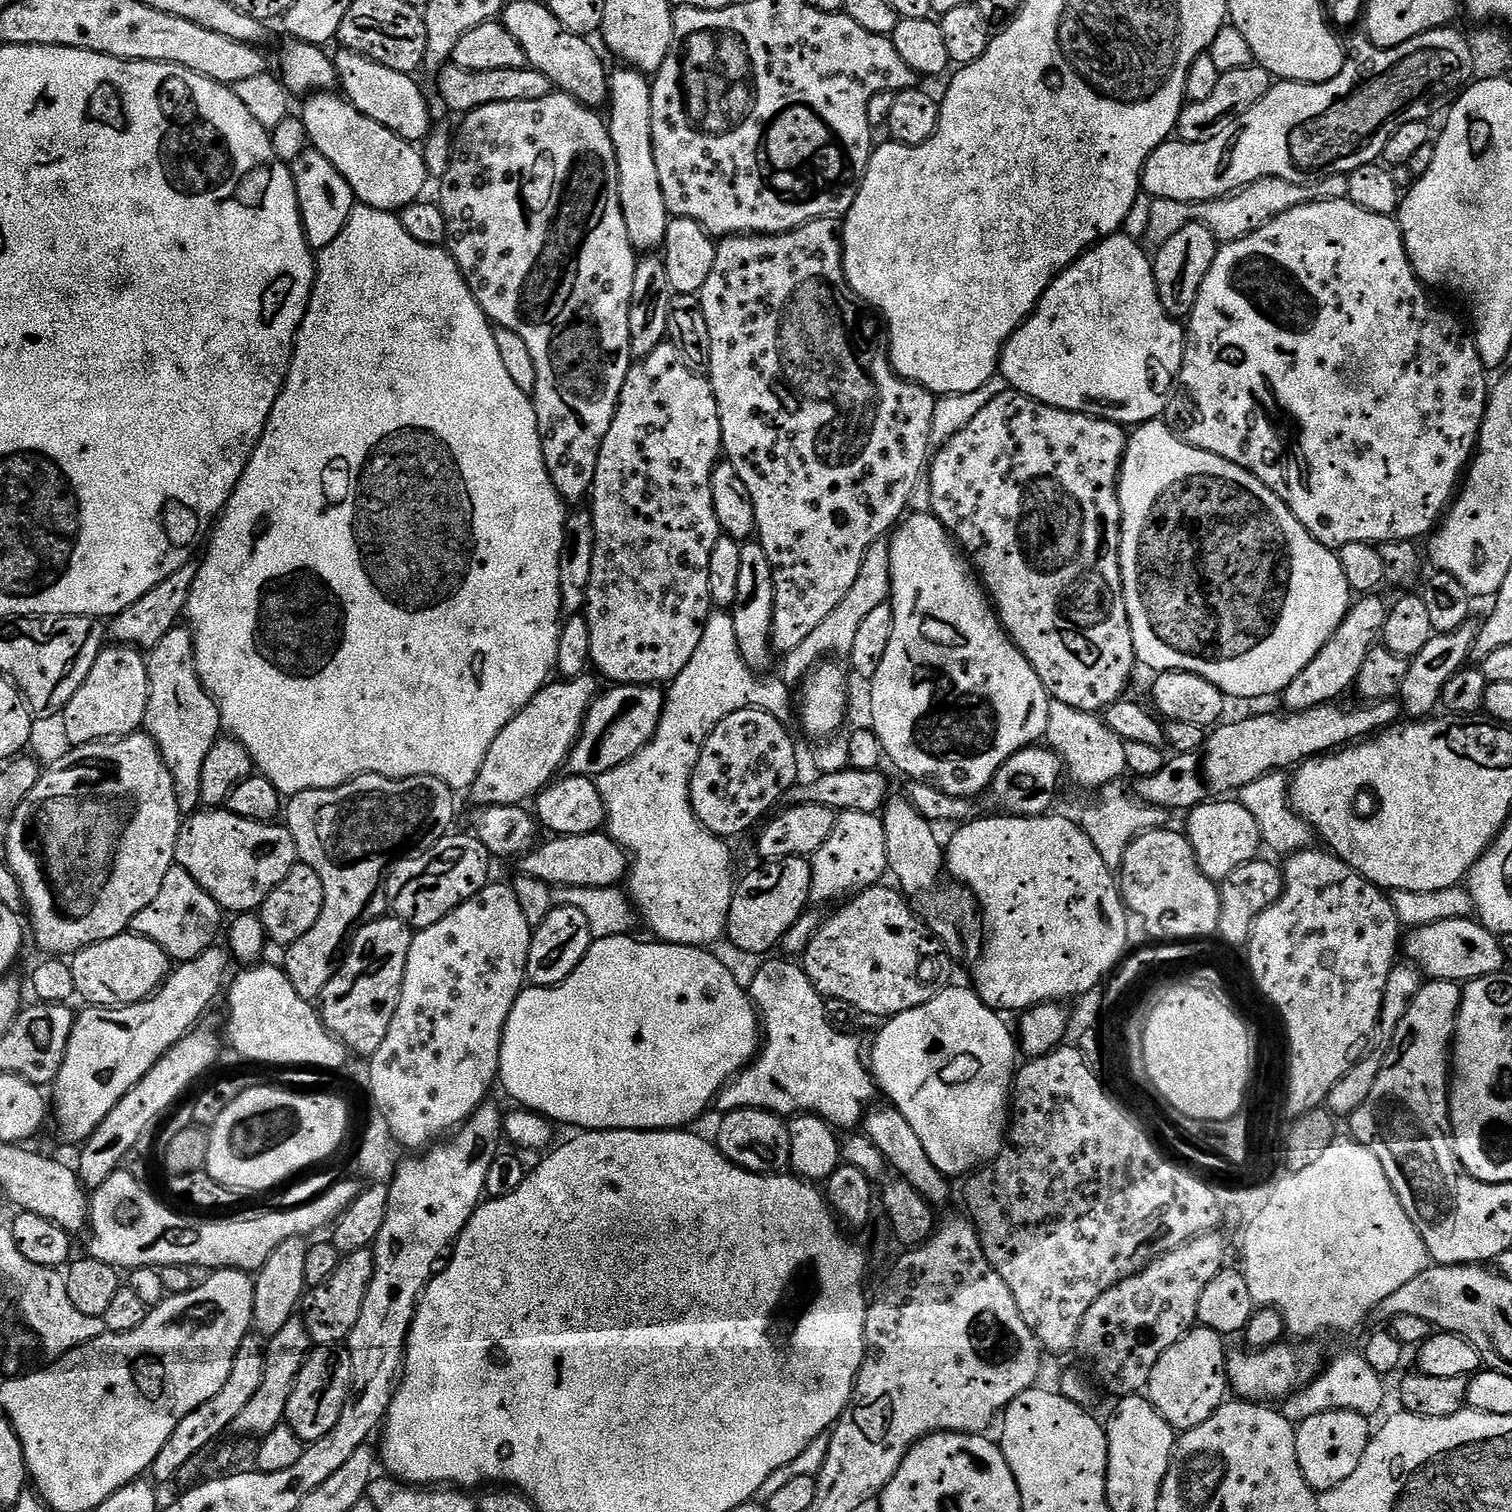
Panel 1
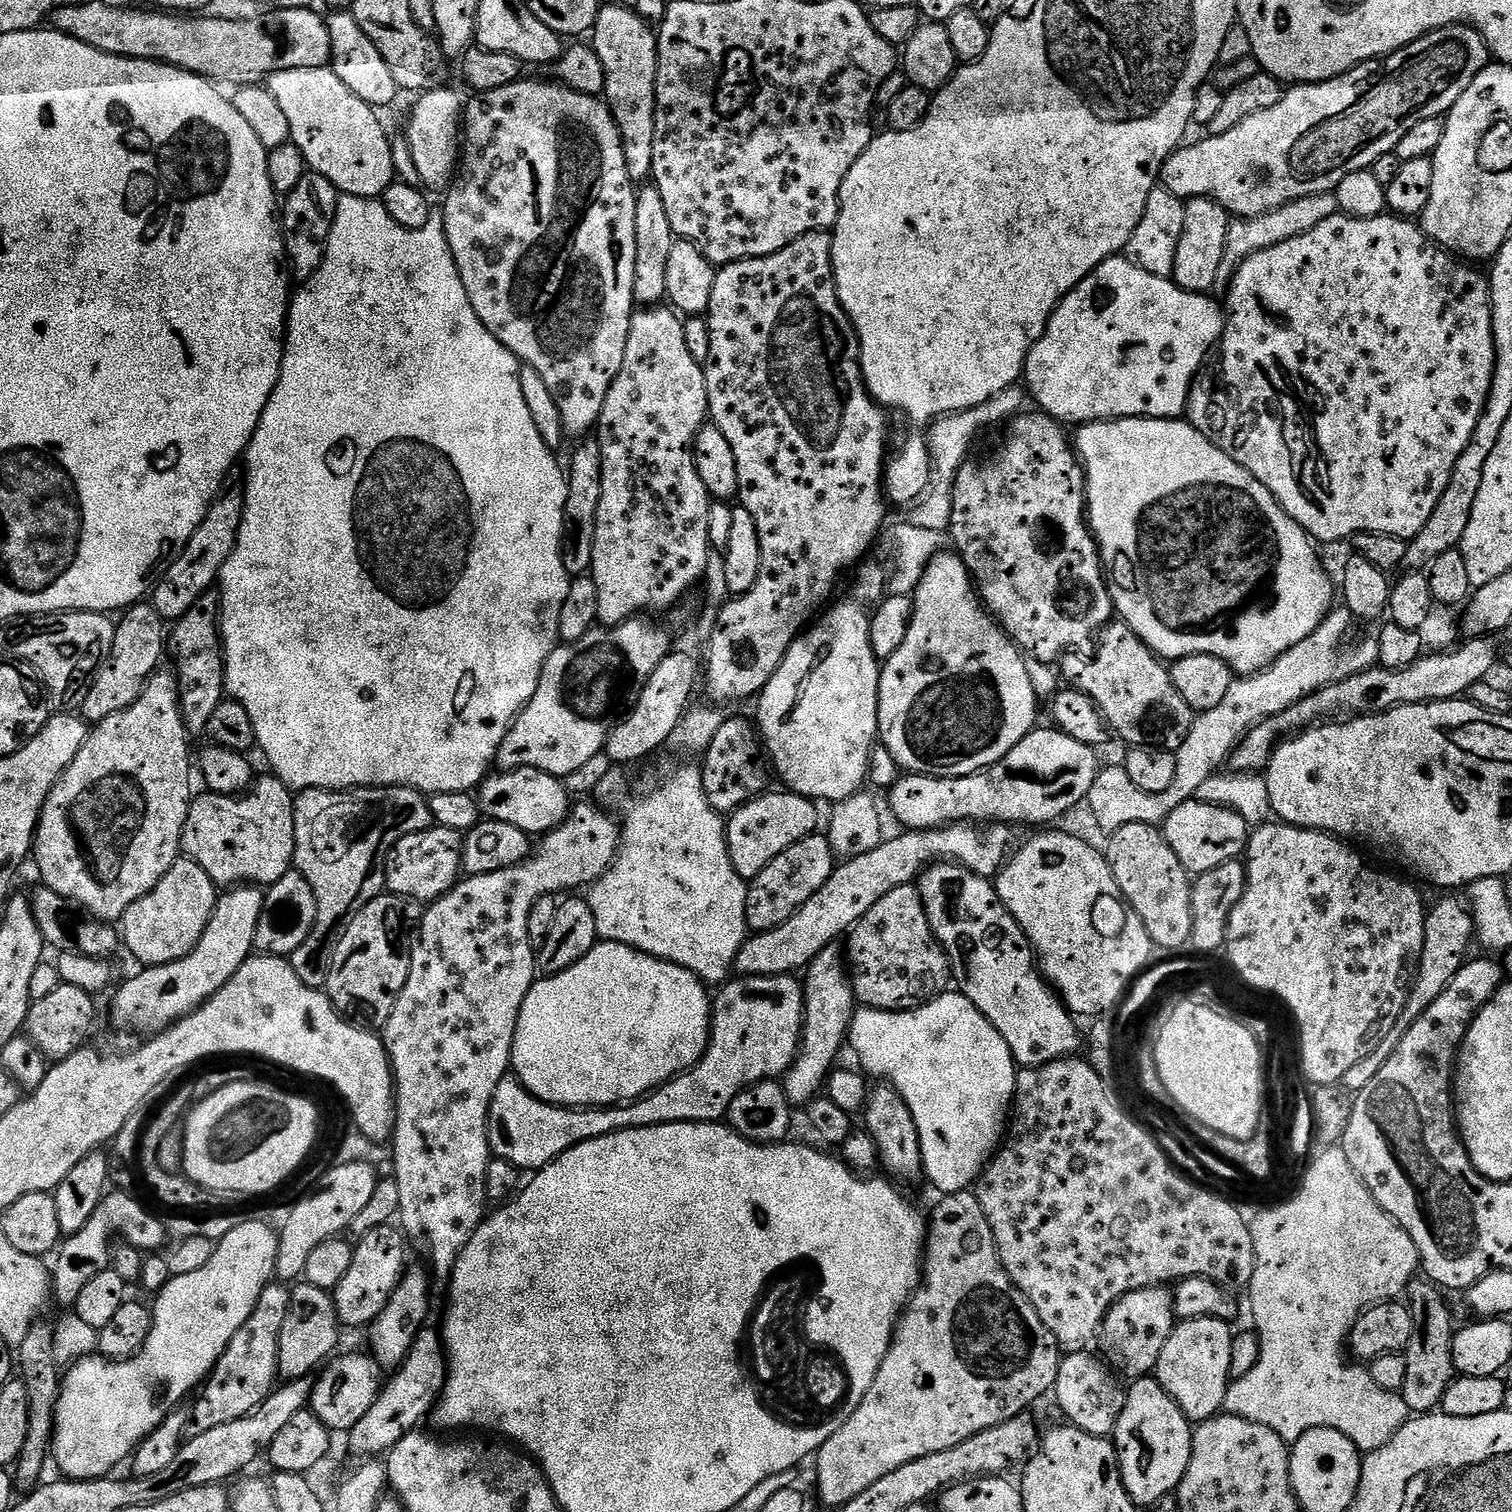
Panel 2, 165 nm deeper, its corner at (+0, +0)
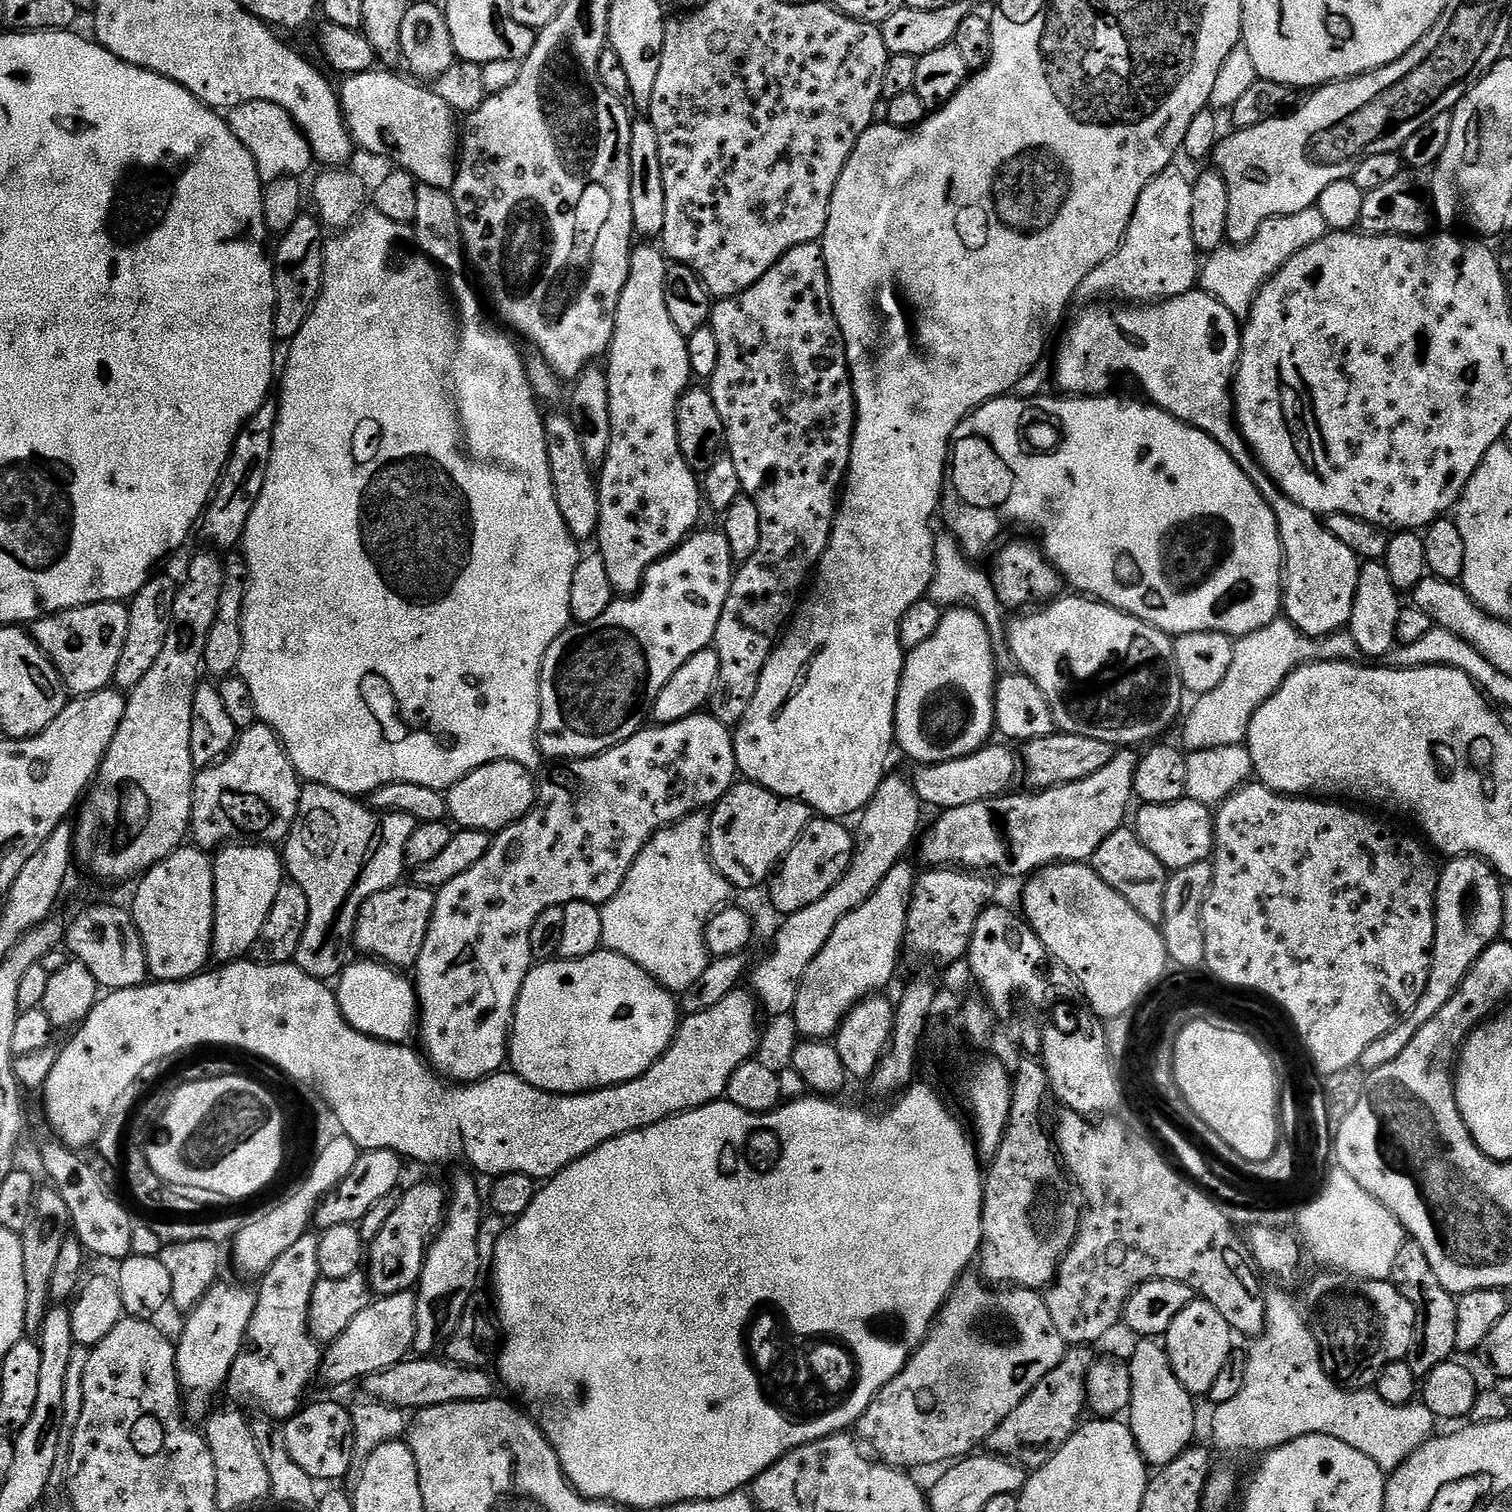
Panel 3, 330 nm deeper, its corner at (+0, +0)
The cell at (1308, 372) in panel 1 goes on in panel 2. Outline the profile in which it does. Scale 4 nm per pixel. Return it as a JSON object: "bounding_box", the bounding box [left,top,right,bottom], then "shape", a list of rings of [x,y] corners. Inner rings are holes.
{"bounding_box":[1186,214,1494,542],"shape":[[[1337,214],[1326,218],[1326,222],[1318,222],[1318,226],[1306,234],[1298,234],[1286,242],[1278,242],[1278,246],[1247,256],[1236,267],[1226,292],[1228,308],[1226,304],[1224,332],[1218,345],[1220,365],[1216,372],[1201,375],[1192,384],[1186,409],[1187,423],[1193,424],[1197,433],[1219,448],[1223,455],[1234,458],[1234,462],[1252,475],[1313,541],[1348,542],[1359,532],[1390,534],[1407,541],[1414,539],[1418,530],[1426,526],[1430,514],[1434,514],[1434,506],[1438,506],[1438,498],[1442,498],[1442,490],[1446,490],[1446,482],[1450,482],[1454,462],[1458,462],[1462,450],[1466,450],[1466,442],[1470,442],[1470,434],[1474,434],[1474,426],[1478,426],[1494,374],[1488,282],[1483,275],[1467,267],[1471,268],[1428,239],[1424,229],[1411,219],[1391,214],[1365,220]]]}

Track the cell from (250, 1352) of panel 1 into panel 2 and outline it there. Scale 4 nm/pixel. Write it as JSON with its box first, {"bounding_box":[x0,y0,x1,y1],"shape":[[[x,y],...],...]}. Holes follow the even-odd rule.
{"bounding_box":[186,1282,291,1437],"shape":[[[273,1282],[264,1287],[254,1306],[254,1314],[250,1314],[242,1330],[238,1330],[238,1334],[230,1338],[226,1350],[218,1358],[198,1395],[191,1401],[193,1404],[186,1429],[189,1437],[206,1434],[206,1430],[214,1430],[214,1426],[223,1426],[225,1422],[234,1422],[250,1415],[277,1387],[280,1361],[278,1338],[290,1310],[291,1297],[291,1291],[283,1283]]]}

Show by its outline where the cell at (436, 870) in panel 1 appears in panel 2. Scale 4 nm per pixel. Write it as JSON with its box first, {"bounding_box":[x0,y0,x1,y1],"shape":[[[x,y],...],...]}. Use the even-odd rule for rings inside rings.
{"bounding_box":[384,827,464,902],"shape":[[[429,827],[426,832],[411,832],[401,838],[384,862],[384,882],[393,896],[402,896],[409,902],[431,902],[456,887],[462,876],[460,859],[464,841],[461,833],[445,828]]]}

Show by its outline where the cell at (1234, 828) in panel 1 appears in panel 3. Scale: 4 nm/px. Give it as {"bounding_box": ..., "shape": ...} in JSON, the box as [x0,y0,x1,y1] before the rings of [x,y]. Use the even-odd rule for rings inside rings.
{"bounding_box":[1134,798,1216,872],"shape":[[[1185,798],[1169,804],[1140,804],[1137,809],[1134,823],[1136,837],[1146,850],[1150,850],[1150,854],[1154,854],[1154,858],[1158,858],[1158,862],[1162,862],[1164,868],[1177,872],[1211,857],[1216,841],[1216,823],[1209,805]]]}

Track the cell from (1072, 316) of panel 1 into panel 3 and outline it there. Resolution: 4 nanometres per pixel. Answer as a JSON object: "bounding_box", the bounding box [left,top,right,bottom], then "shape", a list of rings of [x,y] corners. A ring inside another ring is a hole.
{"bounding_box":[1054,290,1362,638],"shape":[[[1193,290],[1175,296],[1169,300],[1161,300],[1143,306],[1116,306],[1120,308],[1111,308],[1111,303],[1100,302],[1094,306],[1090,306],[1086,312],[1082,313],[1068,329],[1063,329],[1064,337],[1060,340],[1060,345],[1056,348],[1056,368],[1054,364],[1054,384],[1061,388],[1061,393],[1067,394],[1072,398],[1100,398],[1105,394],[1112,394],[1115,388],[1141,388],[1146,395],[1149,396],[1151,403],[1163,410],[1163,412],[1174,419],[1180,421],[1182,424],[1189,424],[1190,427],[1195,428],[1197,432],[1203,432],[1207,439],[1218,442],[1218,446],[1222,450],[1226,450],[1226,454],[1230,458],[1234,458],[1237,469],[1243,472],[1247,479],[1251,480],[1253,485],[1260,491],[1260,498],[1263,503],[1268,505],[1268,511],[1274,514],[1276,519],[1276,534],[1278,542],[1284,551],[1284,566],[1282,569],[1282,612],[1283,615],[1303,634],[1303,636],[1311,636],[1313,638],[1323,638],[1347,629],[1348,619],[1352,613],[1354,606],[1354,594],[1358,586],[1358,578],[1360,577],[1360,570],[1362,561],[1359,556],[1354,554],[1354,550],[1350,550],[1350,546],[1342,546],[1342,542],[1338,542],[1338,538],[1334,538],[1334,534],[1330,534],[1330,530],[1323,519],[1317,517],[1316,513],[1306,510],[1302,506],[1295,504],[1284,491],[1276,485],[1275,482],[1268,478],[1268,473],[1260,467],[1260,462],[1248,447],[1248,443],[1244,441],[1244,435],[1240,433],[1239,427],[1234,419],[1234,377],[1236,374],[1236,366],[1240,363],[1240,334],[1242,331],[1241,321],[1234,314],[1230,314],[1230,310],[1226,310],[1226,306],[1222,306],[1222,302],[1218,302],[1212,296],[1207,296],[1206,293]]]}

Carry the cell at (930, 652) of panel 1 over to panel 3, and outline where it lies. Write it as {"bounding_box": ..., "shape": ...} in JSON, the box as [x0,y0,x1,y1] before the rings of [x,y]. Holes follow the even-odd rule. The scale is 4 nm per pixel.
{"bounding_box":[895,607,997,764],"shape":[[[949,607],[940,617],[938,630],[934,630],[922,646],[907,653],[896,699],[895,743],[899,751],[901,748],[916,764],[937,764],[966,758],[966,754],[974,754],[985,747],[993,739],[996,726],[994,698],[997,679],[995,654],[983,620],[971,607]]]}

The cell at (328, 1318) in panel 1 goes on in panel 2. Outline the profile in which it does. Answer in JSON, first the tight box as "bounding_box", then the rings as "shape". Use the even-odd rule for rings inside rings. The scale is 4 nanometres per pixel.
{"bounding_box":[332,1224,406,1329],"shape":[[[392,1224],[370,1230],[370,1234],[366,1234],[366,1238],[359,1240],[353,1247],[350,1271],[332,1292],[336,1314],[345,1329],[363,1329],[372,1325],[378,1314],[382,1314],[386,1302],[390,1302],[390,1294],[394,1294],[398,1282],[405,1274],[404,1248],[406,1249],[406,1237],[399,1227]]]}

